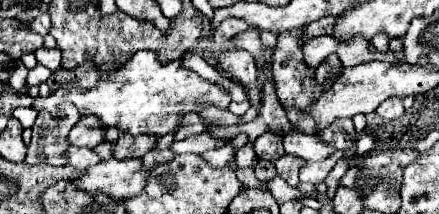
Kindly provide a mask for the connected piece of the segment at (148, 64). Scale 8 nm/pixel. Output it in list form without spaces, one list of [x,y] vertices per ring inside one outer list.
[[[138,51],[126,65],[110,73],[114,75],[112,81],[98,81],[98,87],[90,91],[78,91],[76,87],[72,89],[62,87],[46,99],[36,97],[34,109],[38,111],[46,109],[54,117],[58,117],[58,103],[66,101],[76,105],[82,115],[88,115],[88,113],[98,115],[98,119],[102,119],[106,127],[116,125],[122,133],[162,137],[182,125],[180,117],[190,113],[190,107],[214,105],[220,109],[228,109],[228,103],[230,103],[228,91],[202,79],[198,73],[186,69],[182,65],[182,59],[162,63],[154,51]]]

